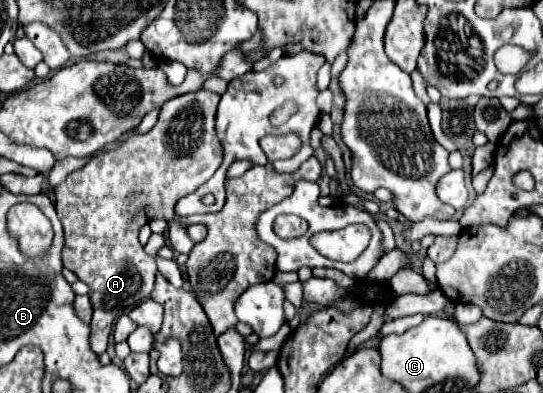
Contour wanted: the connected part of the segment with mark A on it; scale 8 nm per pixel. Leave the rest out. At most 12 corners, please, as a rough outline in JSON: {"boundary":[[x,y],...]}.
{"boundary":[[220,95],[166,101],[152,131],[54,187],[90,345],[150,297],[140,227],[222,163]]}

